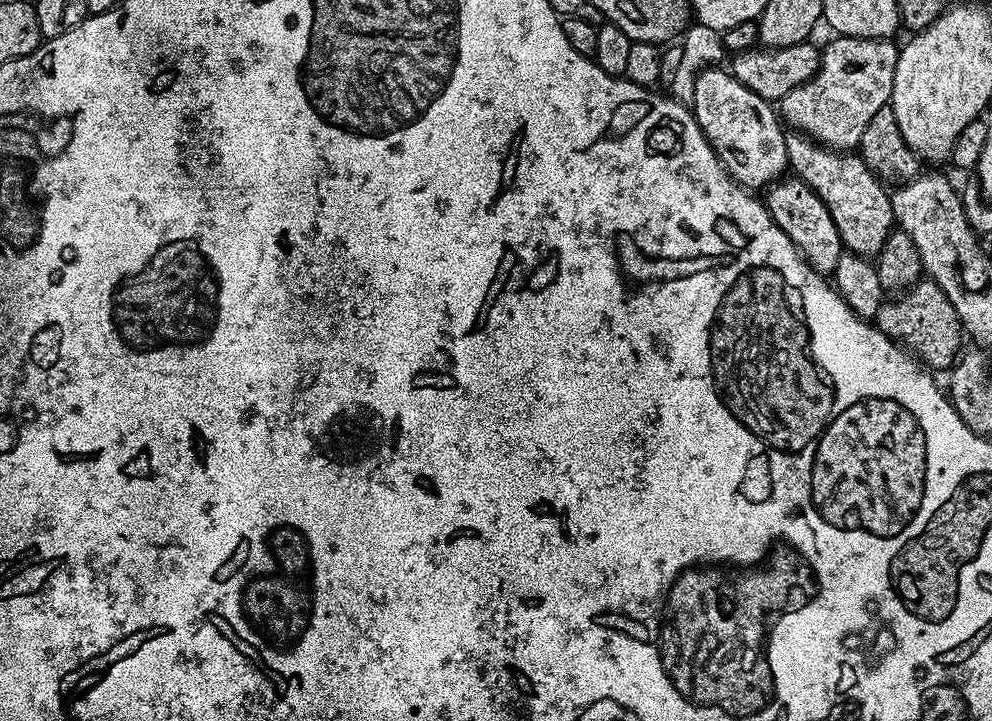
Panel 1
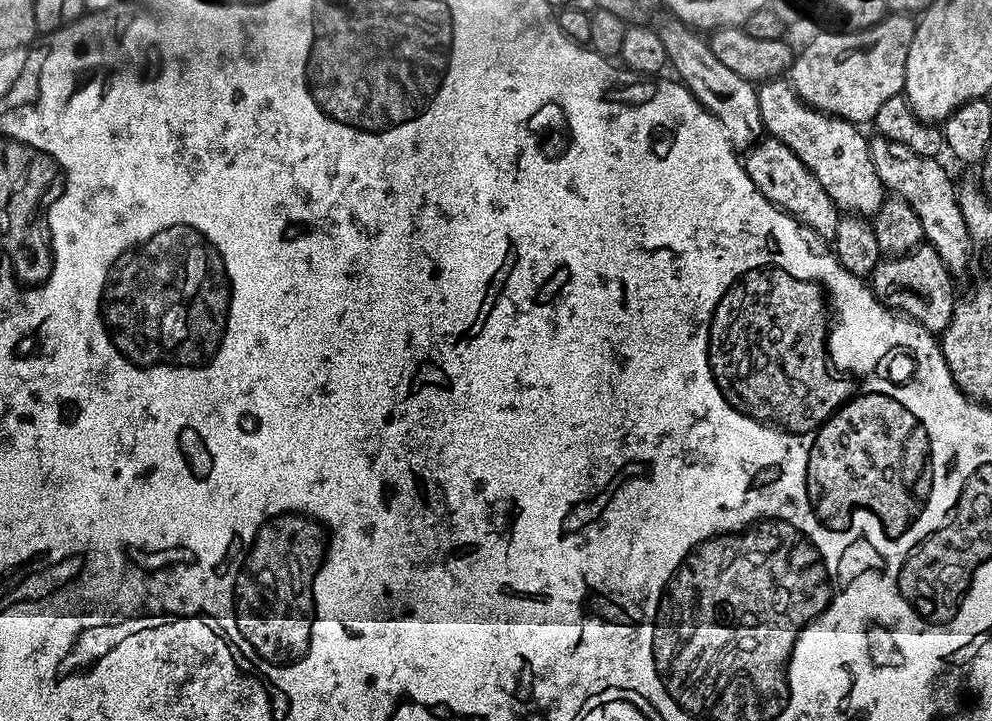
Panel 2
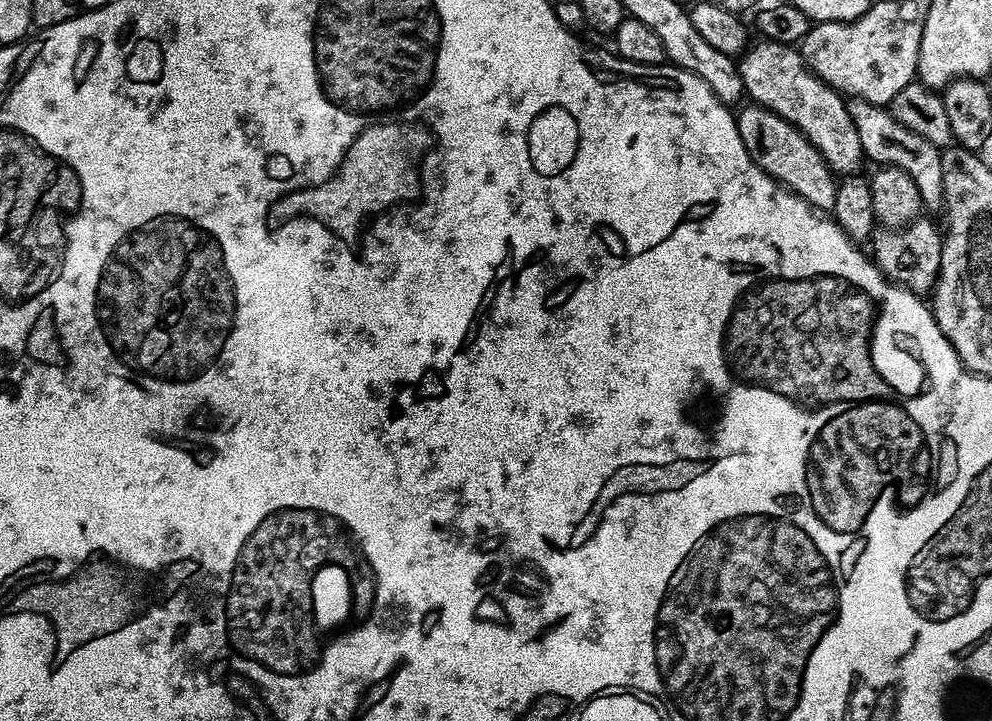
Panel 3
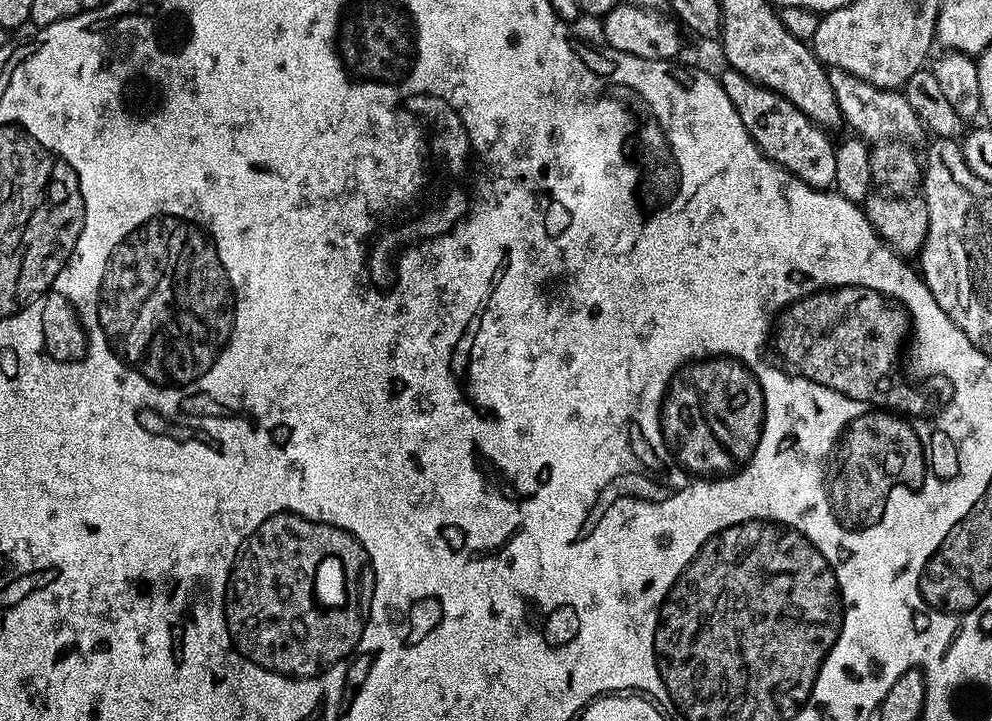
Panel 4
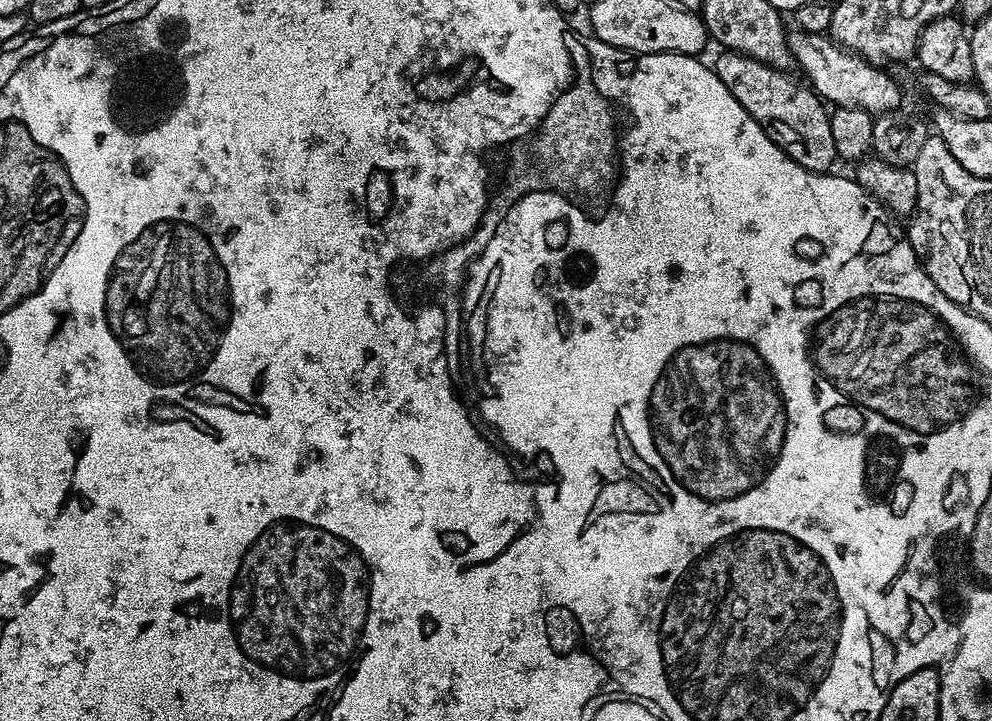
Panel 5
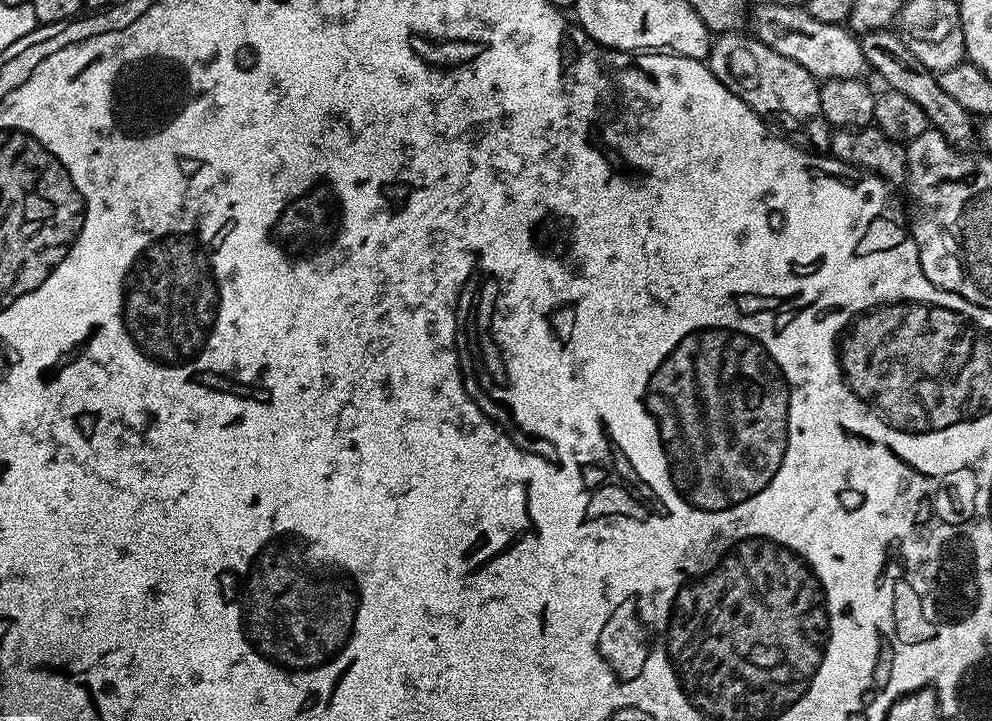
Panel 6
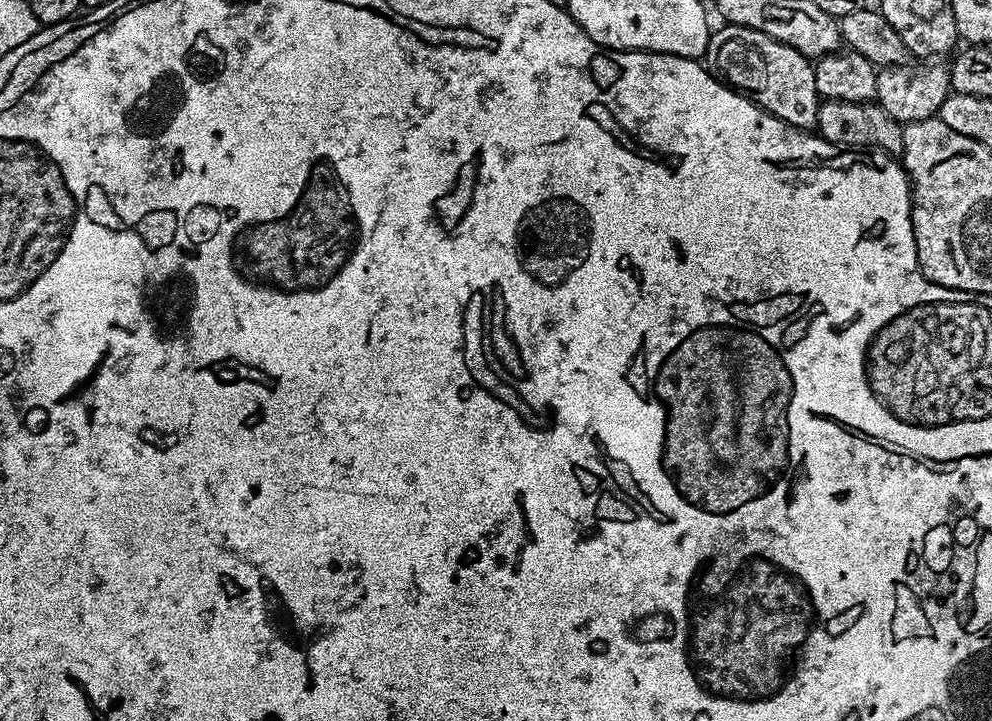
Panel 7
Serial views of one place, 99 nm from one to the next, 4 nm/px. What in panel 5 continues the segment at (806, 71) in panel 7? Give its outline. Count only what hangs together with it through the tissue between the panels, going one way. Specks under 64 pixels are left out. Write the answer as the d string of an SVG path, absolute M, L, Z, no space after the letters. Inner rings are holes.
M741 52L719 53L721 56L714 63L716 77L738 98L738 102L762 126L762 130L777 146L784 151L798 166L811 172L828 172L838 157L834 150L834 137L830 131L830 112L825 101L821 100L807 83L788 76L787 71L771 68Z

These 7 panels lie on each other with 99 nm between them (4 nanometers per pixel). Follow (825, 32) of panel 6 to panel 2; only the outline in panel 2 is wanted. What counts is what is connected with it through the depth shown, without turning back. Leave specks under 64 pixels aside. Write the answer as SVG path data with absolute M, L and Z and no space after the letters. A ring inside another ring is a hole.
M879 134L868 141L870 158L874 158L874 170L878 170L878 178L884 183L889 193L902 197L918 214L918 222L922 222L922 230L927 243L938 250L938 258L948 267L953 277L960 278L970 268L970 241L966 230L966 220L962 218L960 203L956 197L957 187L953 184L948 172L939 163L939 159L914 154L910 146L902 146L902 142L887 140Z

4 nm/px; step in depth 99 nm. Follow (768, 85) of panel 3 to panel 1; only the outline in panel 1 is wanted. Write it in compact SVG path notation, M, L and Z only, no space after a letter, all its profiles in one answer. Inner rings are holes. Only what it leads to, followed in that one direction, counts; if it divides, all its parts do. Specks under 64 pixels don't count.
M789 131L785 135L786 154L789 169L800 179L804 180L822 202L826 202L826 210L830 210L830 218L834 218L834 226L838 226L838 234L842 238L845 249L856 252L859 256L875 258L880 255L882 242L894 231L894 217L892 214L892 197L889 189L866 166L866 162L855 151L835 152L811 140L803 132Z

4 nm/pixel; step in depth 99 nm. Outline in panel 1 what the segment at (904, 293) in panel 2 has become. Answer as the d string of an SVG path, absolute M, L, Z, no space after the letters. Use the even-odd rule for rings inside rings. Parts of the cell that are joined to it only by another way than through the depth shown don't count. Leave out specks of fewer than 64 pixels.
M921 278L897 300L900 301L893 308L881 307L878 317L880 331L885 332L889 340L903 341L916 359L929 369L951 369L962 352L962 329L958 314L954 314L954 306L950 306L950 298L942 294L942 286L938 286L930 279Z

